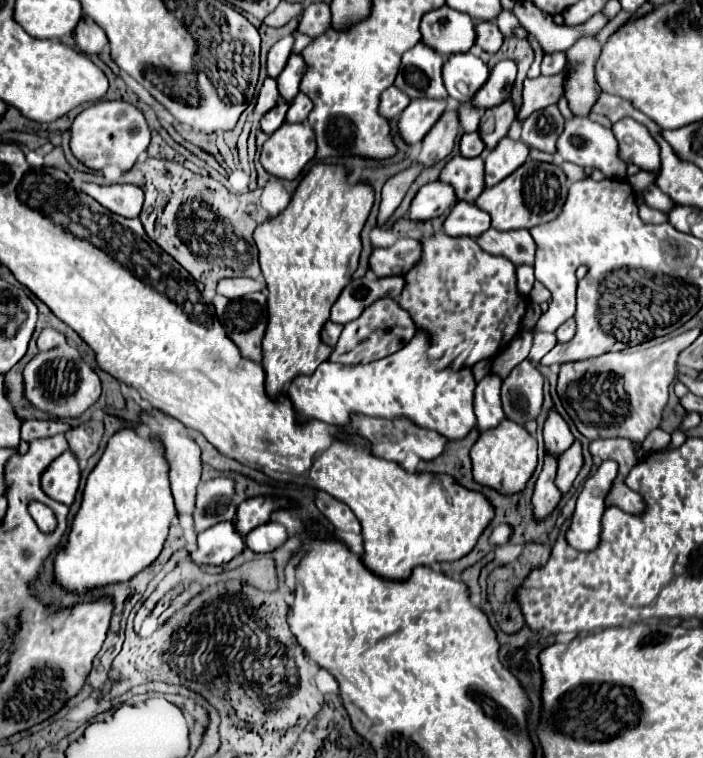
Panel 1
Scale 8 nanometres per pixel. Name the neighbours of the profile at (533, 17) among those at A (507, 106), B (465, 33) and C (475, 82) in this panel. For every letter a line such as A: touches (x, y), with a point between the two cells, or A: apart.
A: apart
B: apart
C: apart

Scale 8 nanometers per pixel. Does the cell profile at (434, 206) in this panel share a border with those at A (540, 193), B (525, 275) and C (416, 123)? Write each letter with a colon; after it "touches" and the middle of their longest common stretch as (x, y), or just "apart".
A: apart
B: apart
C: apart

